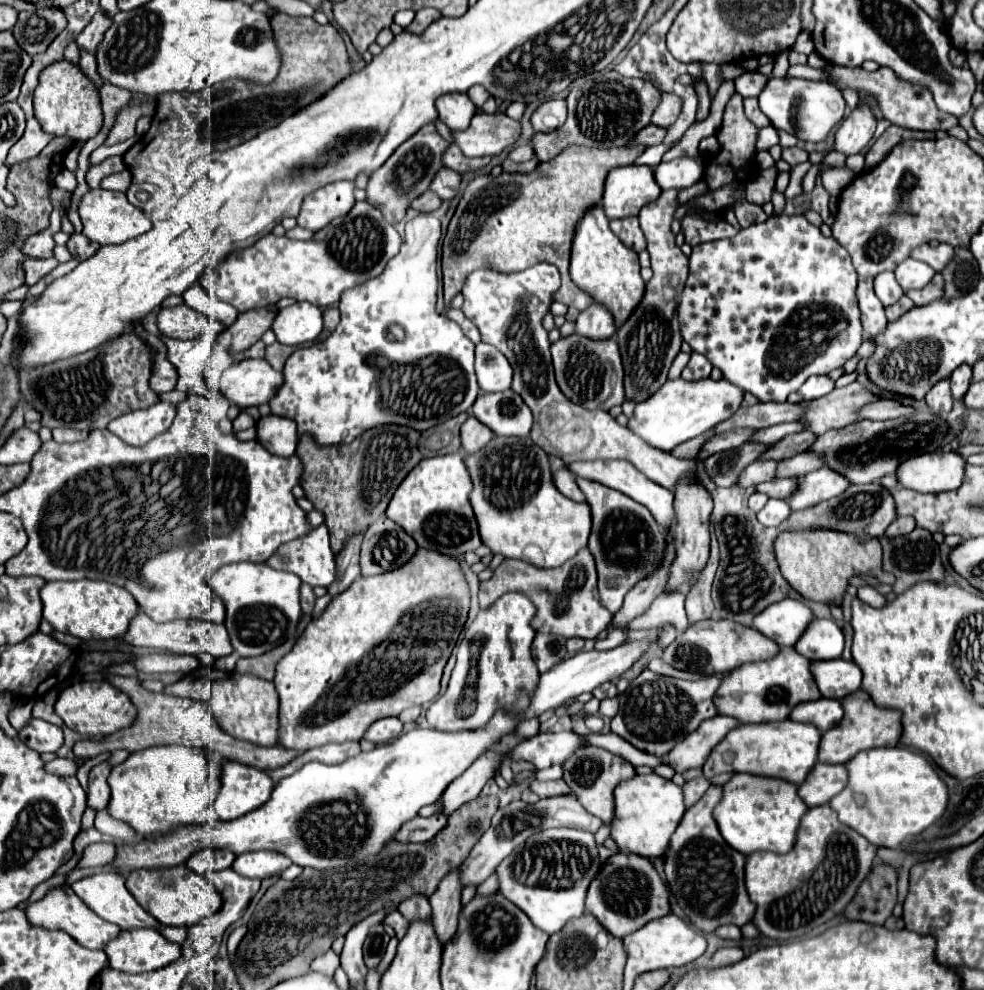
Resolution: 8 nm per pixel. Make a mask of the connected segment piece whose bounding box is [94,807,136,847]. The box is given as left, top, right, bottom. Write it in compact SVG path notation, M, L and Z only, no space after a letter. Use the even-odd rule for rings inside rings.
M107 807L96 814L94 826L101 833L107 834L115 840L121 840L121 844L114 844L116 847L123 844L130 844L136 839L136 832L128 824L113 819Z

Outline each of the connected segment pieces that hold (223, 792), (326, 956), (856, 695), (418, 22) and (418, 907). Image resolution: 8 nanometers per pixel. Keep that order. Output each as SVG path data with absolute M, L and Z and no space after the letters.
M221 760L221 764L221 788L215 798L215 812L219 820L241 818L269 800L275 784L265 772L235 760Z
M327 950L323 952L321 956L317 956L313 962L311 962L311 970L315 972L325 972L325 974L333 974L339 966L339 956L333 952L333 950Z
M857 690L849 694L845 700L841 700L845 716L843 720L827 730L821 736L821 746L819 746L819 762L825 764L847 764L857 752L869 750L869 748L879 748L879 746L897 746L903 724L901 724L901 712L893 708L879 708L871 700L871 696L865 690Z
M433 8L421 9L416 12L413 22L407 26L407 32L413 32L413 34L421 36L427 30L429 24L437 18L441 18L441 14L437 10L433 10Z
M413 894L413 898L407 898L405 902L401 902L401 906L397 908L409 922L415 918L429 918L431 916L431 906L429 906L429 898L423 894Z

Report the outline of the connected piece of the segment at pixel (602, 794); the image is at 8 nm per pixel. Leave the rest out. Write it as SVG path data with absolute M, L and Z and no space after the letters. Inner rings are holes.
M585 746L581 750L577 750L573 754L573 758L569 758L563 764L563 780L569 784L569 788L577 794L579 802L583 804L583 808L587 812L591 812L593 816L601 818L605 824L611 824L613 814L615 814L615 798L613 798L613 790L619 782L629 780L635 776L635 768L631 766L631 762L623 760L621 756L615 756L603 748L597 746Z

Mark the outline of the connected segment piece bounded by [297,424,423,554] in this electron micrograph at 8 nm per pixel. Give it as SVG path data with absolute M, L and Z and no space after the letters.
M381 424L367 430L351 444L321 446L311 434L303 434L299 438L297 456L305 466L301 486L313 506L325 514L325 524L331 532L331 548L335 554L343 548L349 534L365 530L365 526L385 512L403 478L421 462L423 454L417 448L419 436L421 432L409 426Z

